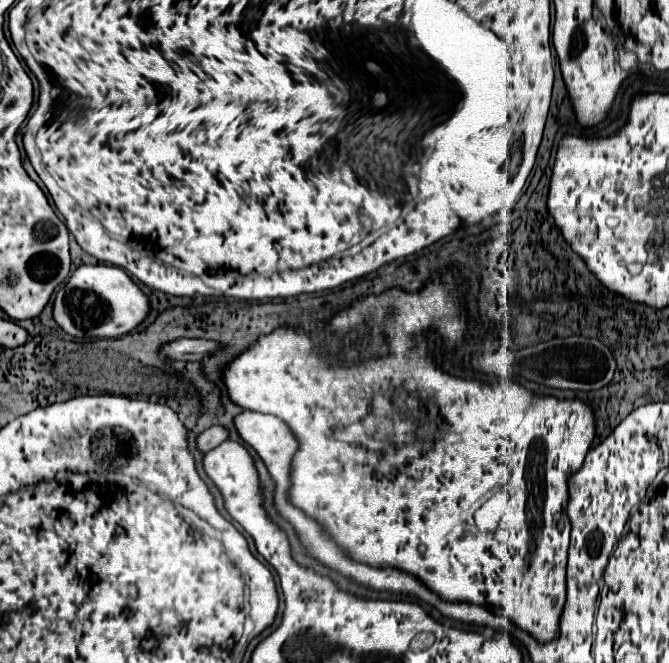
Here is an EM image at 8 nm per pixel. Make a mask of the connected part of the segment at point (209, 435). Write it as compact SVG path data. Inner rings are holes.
M212 426L198 436L198 448L202 452L210 452L212 448L216 448L224 440L228 440L228 436L230 436L230 432L224 426Z

